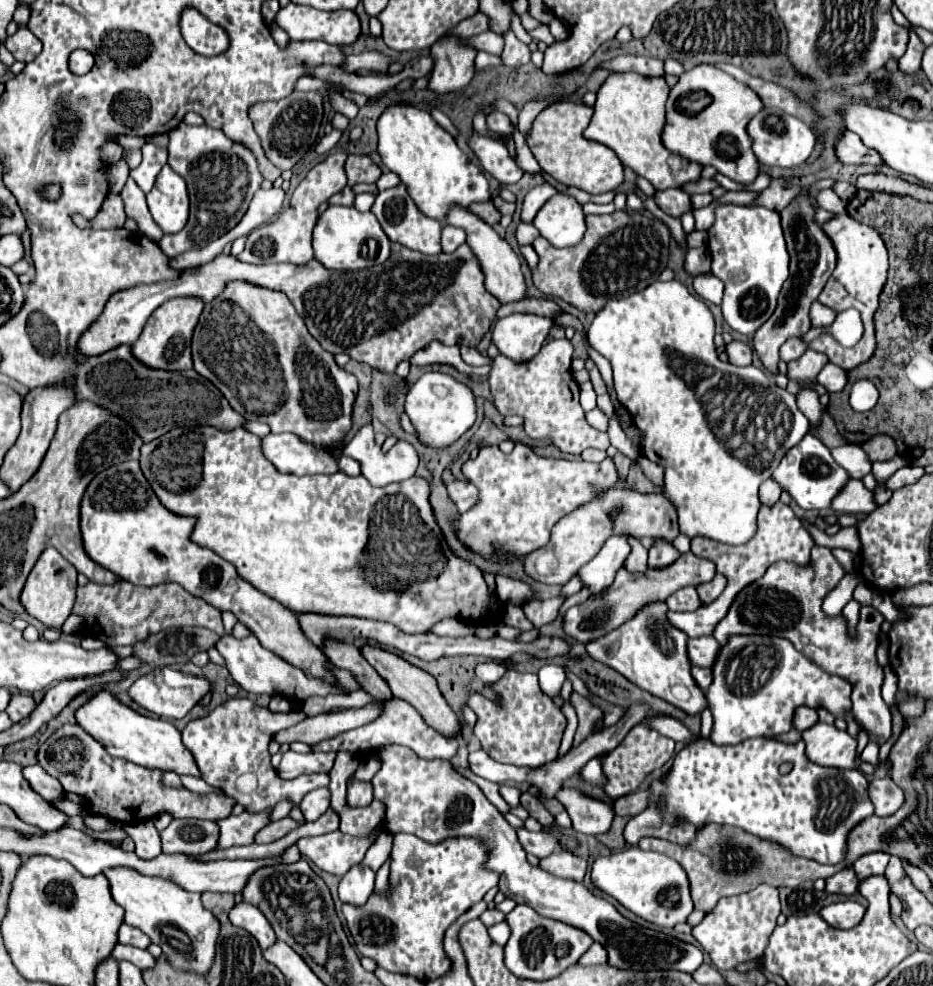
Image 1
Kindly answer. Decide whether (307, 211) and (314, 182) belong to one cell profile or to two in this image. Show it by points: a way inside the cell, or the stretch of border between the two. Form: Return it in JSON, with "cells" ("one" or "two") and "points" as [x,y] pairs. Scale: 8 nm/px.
{"cells":"one","points":[[307,197]]}

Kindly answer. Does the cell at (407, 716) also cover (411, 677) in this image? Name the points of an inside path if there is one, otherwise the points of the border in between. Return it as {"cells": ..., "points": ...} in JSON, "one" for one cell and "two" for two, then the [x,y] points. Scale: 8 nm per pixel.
{"cells":"two","points":[[393,698],[399,698],[411,704],[426,719],[426,722],[431,724],[431,727],[438,729],[443,735],[456,736],[461,739]]}

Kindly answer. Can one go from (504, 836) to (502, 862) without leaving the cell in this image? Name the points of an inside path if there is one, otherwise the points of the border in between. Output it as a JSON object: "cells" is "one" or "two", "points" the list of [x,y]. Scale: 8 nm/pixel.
{"cells":"one","points":[[505,849]]}

